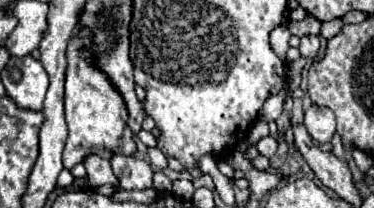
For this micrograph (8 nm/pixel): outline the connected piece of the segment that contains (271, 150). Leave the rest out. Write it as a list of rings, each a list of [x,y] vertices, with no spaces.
[[[268,135],[268,137],[264,137],[264,139],[260,139],[258,141],[258,151],[262,153],[262,155],[266,155],[266,157],[272,157],[274,153],[276,153],[276,147],[278,147],[278,141],[272,137],[272,135]]]

